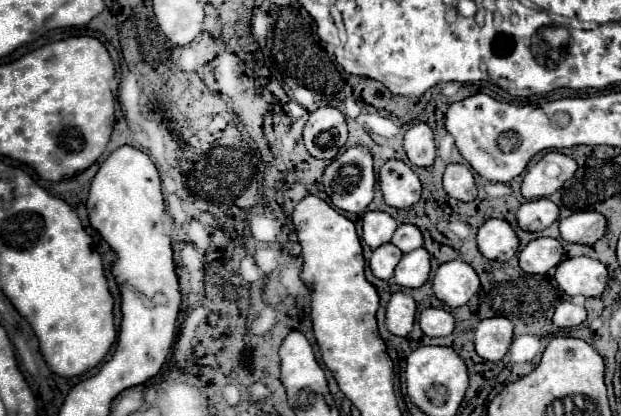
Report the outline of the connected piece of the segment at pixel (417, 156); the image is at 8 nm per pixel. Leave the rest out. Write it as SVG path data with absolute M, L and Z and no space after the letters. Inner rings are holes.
M419 123L413 125L405 131L403 147L407 153L409 163L417 167L431 167L435 161L435 141L433 141L433 131L429 125Z

